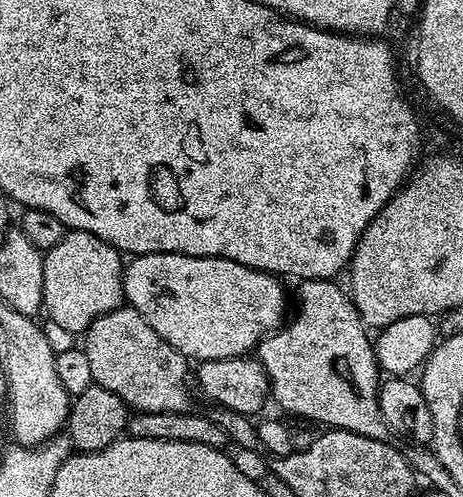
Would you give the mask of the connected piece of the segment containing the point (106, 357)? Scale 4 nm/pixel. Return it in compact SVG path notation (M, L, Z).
M130 306L114 308L109 314L101 314L87 328L81 336L81 347L85 358L89 358L89 367L93 373L93 384L110 390L125 402L128 409L140 412L185 412L192 406L191 392L189 387L189 368L187 372L188 357L183 356L137 310Z

